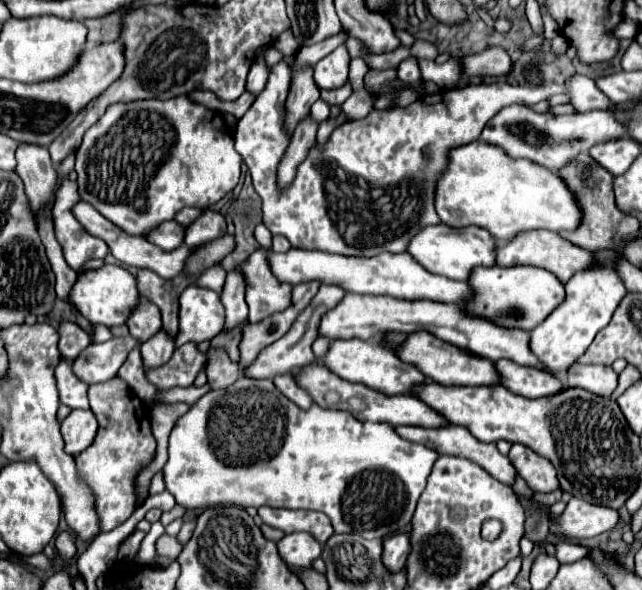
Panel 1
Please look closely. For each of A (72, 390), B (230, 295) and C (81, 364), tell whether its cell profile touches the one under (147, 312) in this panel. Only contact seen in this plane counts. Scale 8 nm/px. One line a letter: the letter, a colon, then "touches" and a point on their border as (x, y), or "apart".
A: apart
B: apart
C: touches (134, 339)

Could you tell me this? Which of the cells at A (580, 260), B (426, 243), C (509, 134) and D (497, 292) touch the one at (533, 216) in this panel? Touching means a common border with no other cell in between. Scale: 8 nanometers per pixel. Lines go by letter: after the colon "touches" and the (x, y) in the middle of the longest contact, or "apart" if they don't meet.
A: touches (529, 230)
B: touches (471, 225)
C: touches (513, 157)
D: apart

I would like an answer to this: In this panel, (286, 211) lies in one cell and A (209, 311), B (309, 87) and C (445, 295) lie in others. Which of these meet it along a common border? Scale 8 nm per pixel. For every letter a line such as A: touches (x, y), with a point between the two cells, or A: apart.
A: apart
B: touches (285, 102)
C: touches (346, 254)

